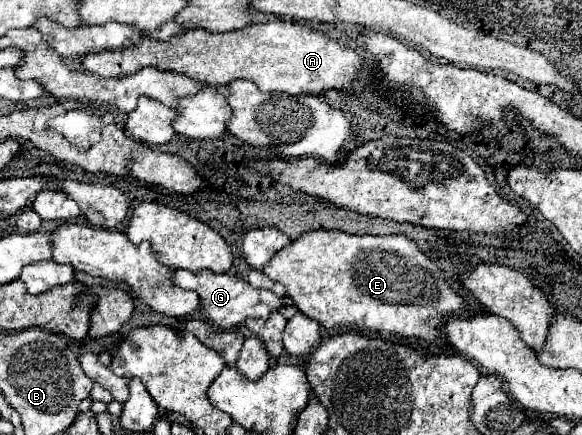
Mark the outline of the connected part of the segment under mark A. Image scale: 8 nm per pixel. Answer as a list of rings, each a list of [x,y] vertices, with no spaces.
[[[276,20],[276,22],[266,22],[266,24],[250,24],[244,30],[234,30],[234,32],[224,32],[224,34],[214,34],[208,30],[200,28],[188,28],[178,36],[172,36],[166,42],[156,42],[150,38],[142,38],[138,46],[122,48],[122,50],[104,50],[96,54],[86,54],[80,60],[82,70],[92,72],[102,78],[116,78],[116,76],[130,76],[146,66],[154,66],[158,70],[166,72],[176,72],[184,74],[192,80],[198,80],[208,86],[216,84],[228,84],[230,80],[238,78],[248,78],[252,80],[262,92],[324,92],[324,90],[340,90],[340,88],[350,88],[356,84],[356,74],[360,72],[364,58],[348,44],[340,44],[338,40],[332,40],[316,30],[296,26],[286,20]]]

